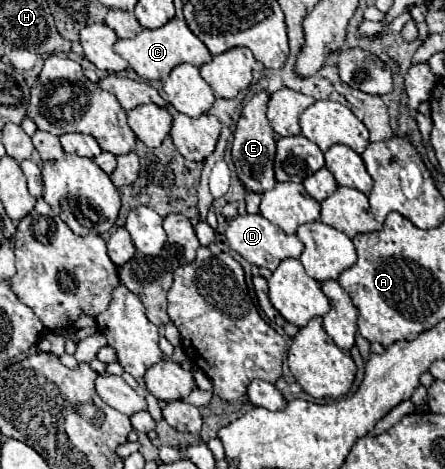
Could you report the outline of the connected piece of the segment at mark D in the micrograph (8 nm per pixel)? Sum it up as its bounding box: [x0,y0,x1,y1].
[225,215,301,271]

